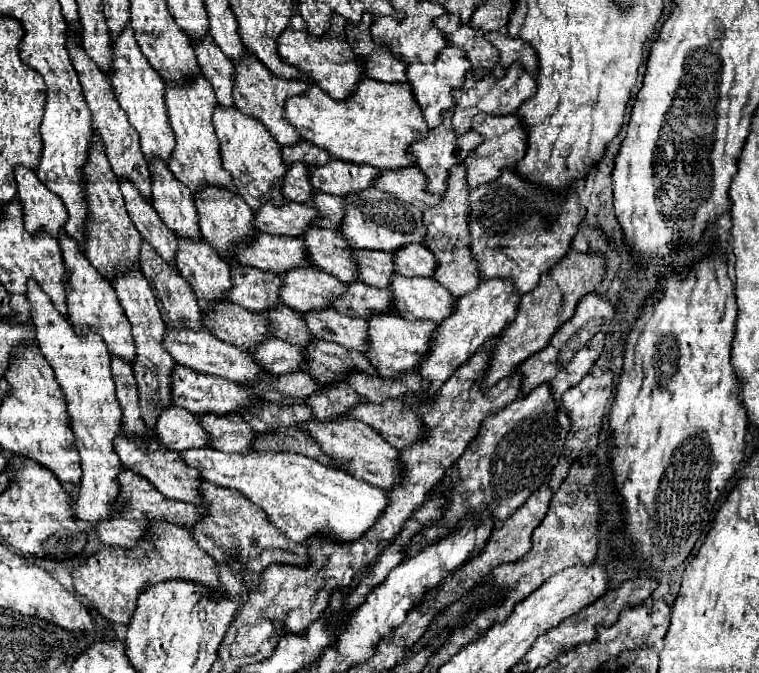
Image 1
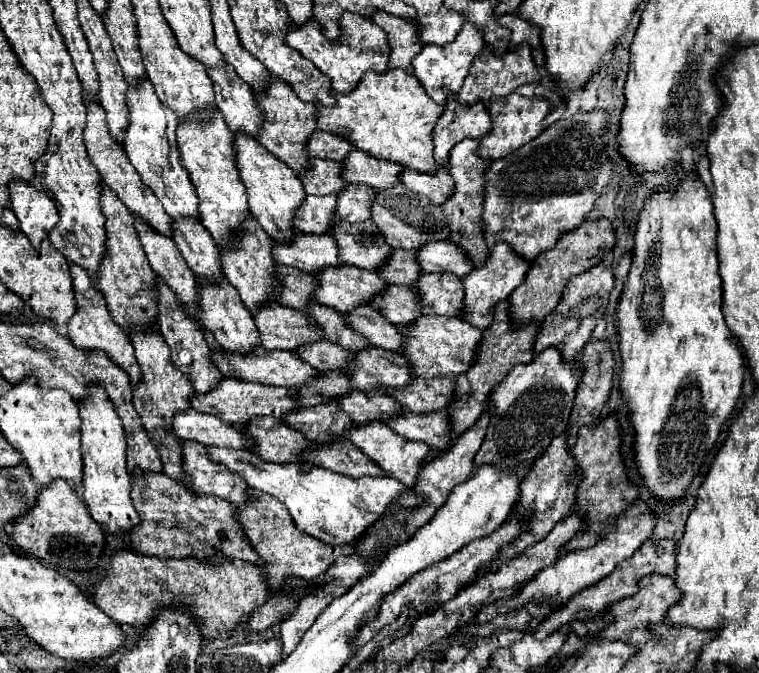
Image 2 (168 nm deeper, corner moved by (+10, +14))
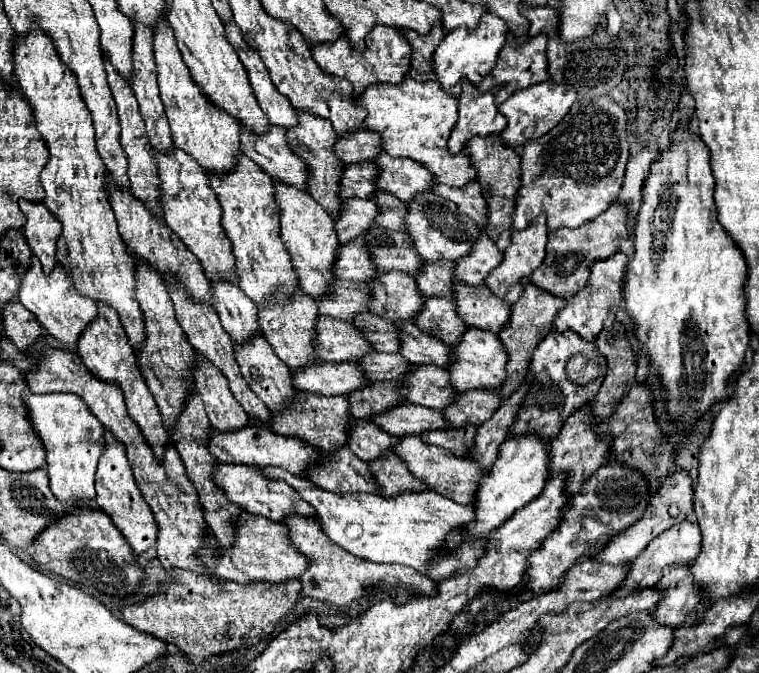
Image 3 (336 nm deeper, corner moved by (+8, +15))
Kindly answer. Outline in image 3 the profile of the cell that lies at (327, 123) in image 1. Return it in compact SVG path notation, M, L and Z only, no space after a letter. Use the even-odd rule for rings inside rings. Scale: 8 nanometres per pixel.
M406 77L400 85L378 83L368 87L360 103L368 109L364 127L382 135L382 147L392 157L406 157L422 163L430 169L440 183L450 187L462 187L476 181L478 171L472 167L468 155L452 155L448 151L448 137L458 119L458 99L444 91L438 81L418 83Z

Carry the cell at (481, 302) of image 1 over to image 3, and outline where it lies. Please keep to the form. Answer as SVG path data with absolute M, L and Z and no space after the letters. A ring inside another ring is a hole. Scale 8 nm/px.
M546 213L542 217L536 217L528 229L522 231L514 231L512 233L512 243L510 247L504 251L504 261L502 265L498 265L486 279L486 287L498 295L500 299L504 299L506 303L514 303L518 301L518 295L522 295L522 279L532 275L532 271L544 261L546 255L546 241L548 241L548 229L546 229Z

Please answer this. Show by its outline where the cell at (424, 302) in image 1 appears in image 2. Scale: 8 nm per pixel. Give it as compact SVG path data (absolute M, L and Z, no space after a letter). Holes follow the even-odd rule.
M422 272L414 288L420 298L422 314L438 316L458 316L462 310L464 288L456 274L428 274Z

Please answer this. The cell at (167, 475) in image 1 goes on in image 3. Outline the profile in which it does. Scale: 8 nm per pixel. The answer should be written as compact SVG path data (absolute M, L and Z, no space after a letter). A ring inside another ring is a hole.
M218 463L214 481L232 503L240 505L248 513L266 517L270 521L282 521L282 517L286 517L286 513L304 513L304 517L314 519L314 511L310 509L310 505L306 501L302 501L302 497L298 495L296 489L290 489L290 485L286 485L286 481L270 481L270 477L262 477L262 473L258 473L258 469L254 469L254 467Z

